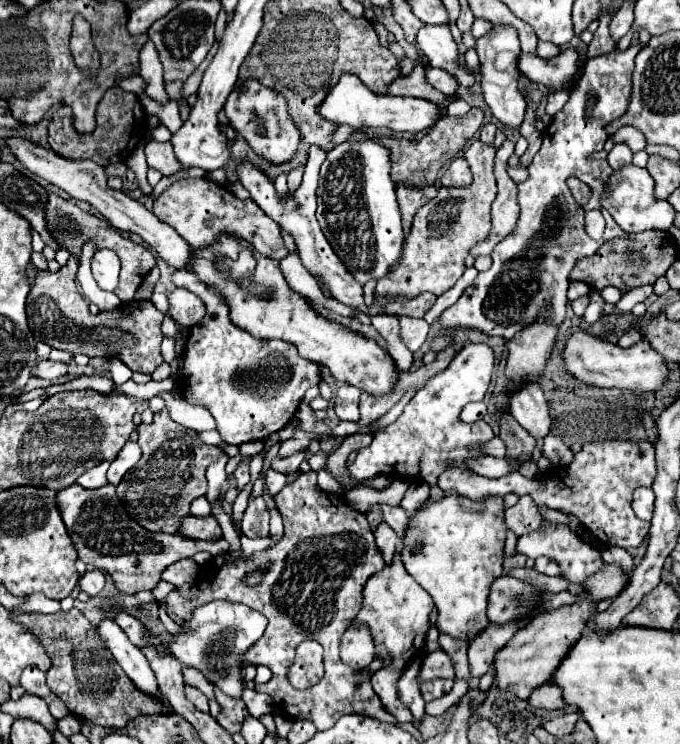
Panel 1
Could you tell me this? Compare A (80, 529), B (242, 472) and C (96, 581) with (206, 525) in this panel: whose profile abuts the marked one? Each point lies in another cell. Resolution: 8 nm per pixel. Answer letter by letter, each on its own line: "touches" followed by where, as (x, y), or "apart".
A: touches (197, 539)
B: apart
C: apart

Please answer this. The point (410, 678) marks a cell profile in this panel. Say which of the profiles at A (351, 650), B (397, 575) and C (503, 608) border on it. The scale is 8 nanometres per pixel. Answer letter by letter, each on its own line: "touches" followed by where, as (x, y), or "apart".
A: apart
B: touches (399, 696)
C: apart

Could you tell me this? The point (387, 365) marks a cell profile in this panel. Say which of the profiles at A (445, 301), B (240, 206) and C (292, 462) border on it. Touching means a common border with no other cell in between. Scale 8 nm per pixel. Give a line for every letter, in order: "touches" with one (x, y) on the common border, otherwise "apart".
A: apart
B: touches (241, 242)
C: apart

